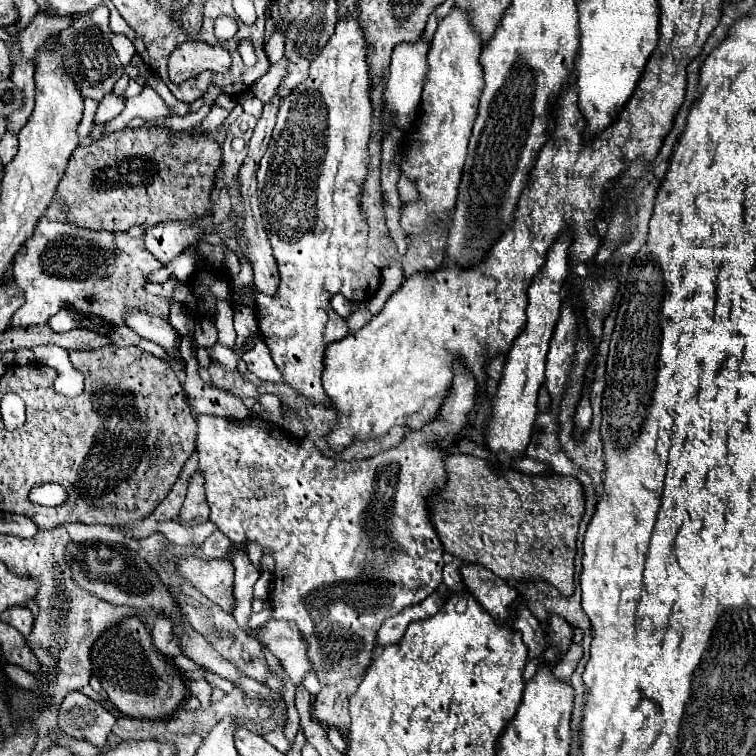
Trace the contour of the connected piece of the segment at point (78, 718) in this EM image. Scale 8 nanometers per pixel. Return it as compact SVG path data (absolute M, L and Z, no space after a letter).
M70 692L58 712L58 726L64 734L76 740L88 740L98 748L106 748L116 718L90 700L82 692Z

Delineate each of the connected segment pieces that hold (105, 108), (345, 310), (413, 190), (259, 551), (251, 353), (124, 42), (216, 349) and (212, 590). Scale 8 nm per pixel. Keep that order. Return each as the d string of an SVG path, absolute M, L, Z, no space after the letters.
M108 94L100 104L98 104L98 112L94 116L94 124L104 124L108 120L114 120L120 112L124 110L124 102L120 96Z
M342 294L332 296L330 304L332 304L332 308L334 308L334 312L336 312L338 316L342 316L344 320L348 320L348 316L350 316L350 302L348 302Z
M404 174L398 180L398 194L400 194L400 202L402 204L410 204L410 202L418 200L418 188L416 188L416 184L408 176L404 176Z
M255 542L248 543L246 545L246 551L251 562L262 572L260 567L260 560L263 555L263 548Z
M258 338L258 342L254 342L254 348L248 350L242 360L246 362L248 370L254 372L258 378L262 380L272 380L276 384L286 384L282 380L282 372L278 372L278 366L272 362L268 348L264 346L264 340Z
M114 34L114 36L112 36L112 46L114 46L114 50L118 52L120 62L122 62L122 64L130 64L132 56L136 54L134 44L132 44L124 34Z
M216 342L216 344L208 350L208 356L210 356L212 362L218 362L222 368L234 372L234 370L236 370L236 364L238 364L238 358L242 356L242 350L240 350L240 348L232 350L232 348L226 348L226 346L222 346L220 342Z
M184 556L176 560L176 574L178 578L190 582L198 592L202 592L208 600L212 600L226 612L234 610L234 566L230 560L206 560L198 556Z

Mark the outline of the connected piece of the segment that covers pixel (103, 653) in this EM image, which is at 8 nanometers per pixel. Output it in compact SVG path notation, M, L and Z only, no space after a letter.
M126 618L120 620L118 626L110 626L94 642L90 658L92 664L96 664L94 670L108 698L122 714L130 718L168 720L190 696L186 680L180 676L178 668L172 662L156 652L148 626L138 618Z

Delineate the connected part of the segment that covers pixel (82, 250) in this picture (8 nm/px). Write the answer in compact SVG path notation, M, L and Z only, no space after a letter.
M46 216L40 218L34 234L22 250L14 256L12 272L8 276L10 282L14 282L22 294L24 304L14 312L10 326L34 326L34 324L46 324L50 316L54 316L64 304L74 306L74 310L90 316L100 316L108 320L112 326L122 326L122 314L126 308L140 308L148 310L154 316L168 318L168 306L170 302L162 296L148 296L144 290L146 276L160 268L160 262L146 250L142 238L130 238L126 232L90 232L84 228L74 228L72 224L66 224L62 218L48 220Z

